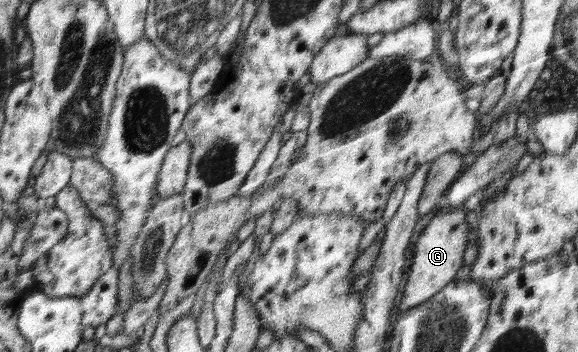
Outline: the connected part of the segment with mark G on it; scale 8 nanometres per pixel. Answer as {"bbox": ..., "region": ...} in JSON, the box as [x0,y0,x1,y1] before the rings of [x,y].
{"bbox":[399,207,468,315],"region":[[[445,207],[433,219],[430,219],[430,223],[416,241],[410,275],[408,275],[400,302],[399,315],[422,306],[424,302],[434,298],[444,286],[448,286],[452,282],[458,269],[462,267],[466,241],[468,241],[468,223],[466,223],[464,208],[454,211],[454,209]]]}

